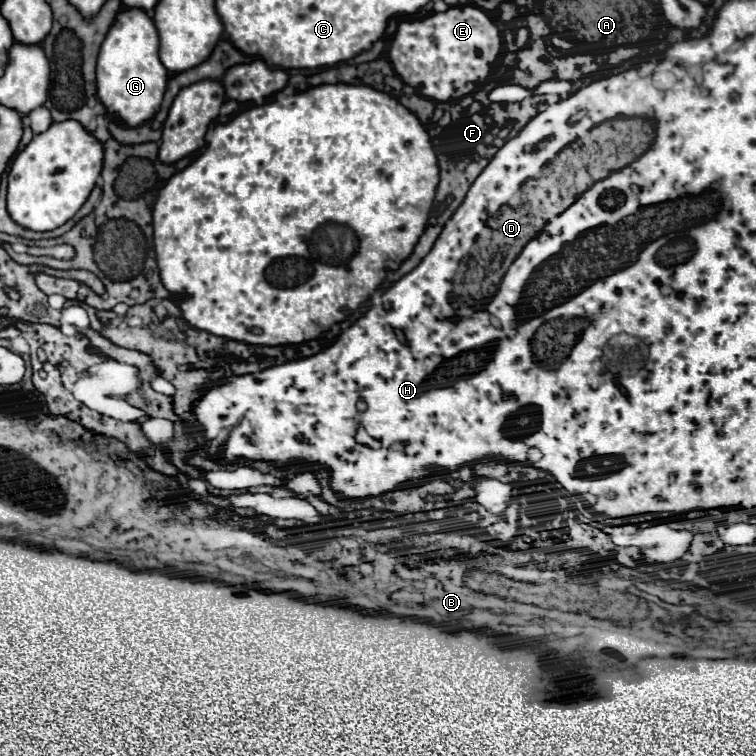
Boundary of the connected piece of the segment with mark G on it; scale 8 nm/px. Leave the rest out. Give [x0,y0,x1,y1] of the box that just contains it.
[98,8,170,126]

